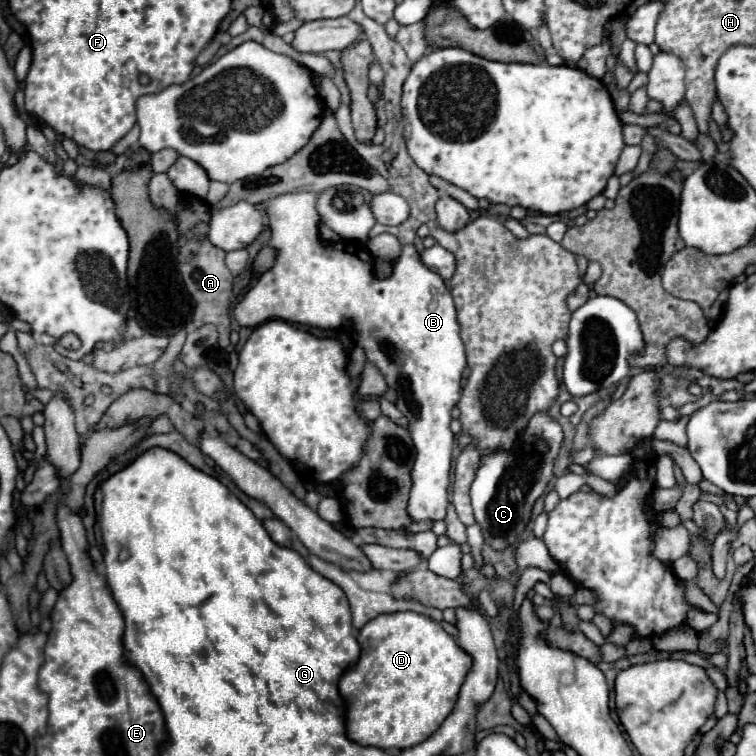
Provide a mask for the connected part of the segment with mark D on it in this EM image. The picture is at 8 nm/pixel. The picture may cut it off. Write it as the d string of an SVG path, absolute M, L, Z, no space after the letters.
M417 612L381 614L361 628L357 642L361 646L361 656L339 680L339 694L347 704L347 738L361 746L375 746L381 750L403 750L429 738L453 710L471 658L459 650L457 642L441 628L441 624Z

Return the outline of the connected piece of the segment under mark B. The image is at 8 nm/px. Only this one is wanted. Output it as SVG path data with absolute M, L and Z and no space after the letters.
M295 192L271 198L271 202L257 204L255 208L265 212L267 228L271 230L269 246L277 250L273 268L269 268L257 284L243 296L233 308L233 316L239 326L255 328L267 320L285 320L291 324L303 324L311 328L333 330L349 324L357 332L357 344L365 350L367 362L371 362L385 378L389 390L395 390L395 406L407 418L407 430L415 444L417 456L411 468L411 492L407 502L407 516L413 522L445 520L449 506L449 470L455 434L451 432L451 410L461 398L461 374L465 368L465 350L459 338L459 324L455 318L455 306L445 282L433 270L423 266L415 246L405 246L401 258L393 265L393 274L387 280L377 280L371 274L371 254L359 242L335 242L323 244L319 238L319 212L315 210L317 194Z

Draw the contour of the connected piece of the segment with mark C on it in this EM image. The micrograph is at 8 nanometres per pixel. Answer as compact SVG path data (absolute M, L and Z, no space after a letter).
M547 412L533 414L527 426L519 432L509 450L489 450L481 454L475 480L471 484L471 506L475 522L481 526L483 540L493 550L503 550L507 546L515 548L521 542L533 504L539 496L547 492L547 484L553 480L553 464L557 460L563 442L561 424Z

